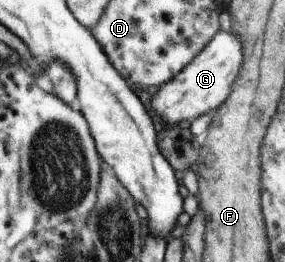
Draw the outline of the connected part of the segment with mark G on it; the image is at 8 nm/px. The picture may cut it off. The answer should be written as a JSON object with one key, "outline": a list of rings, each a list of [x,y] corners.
{"outline":[[[219,30],[203,49],[173,79],[151,91],[151,111],[161,119],[166,127],[178,127],[182,122],[207,114],[226,99],[231,83],[237,79],[241,69],[243,54],[239,37],[229,32]]]}

